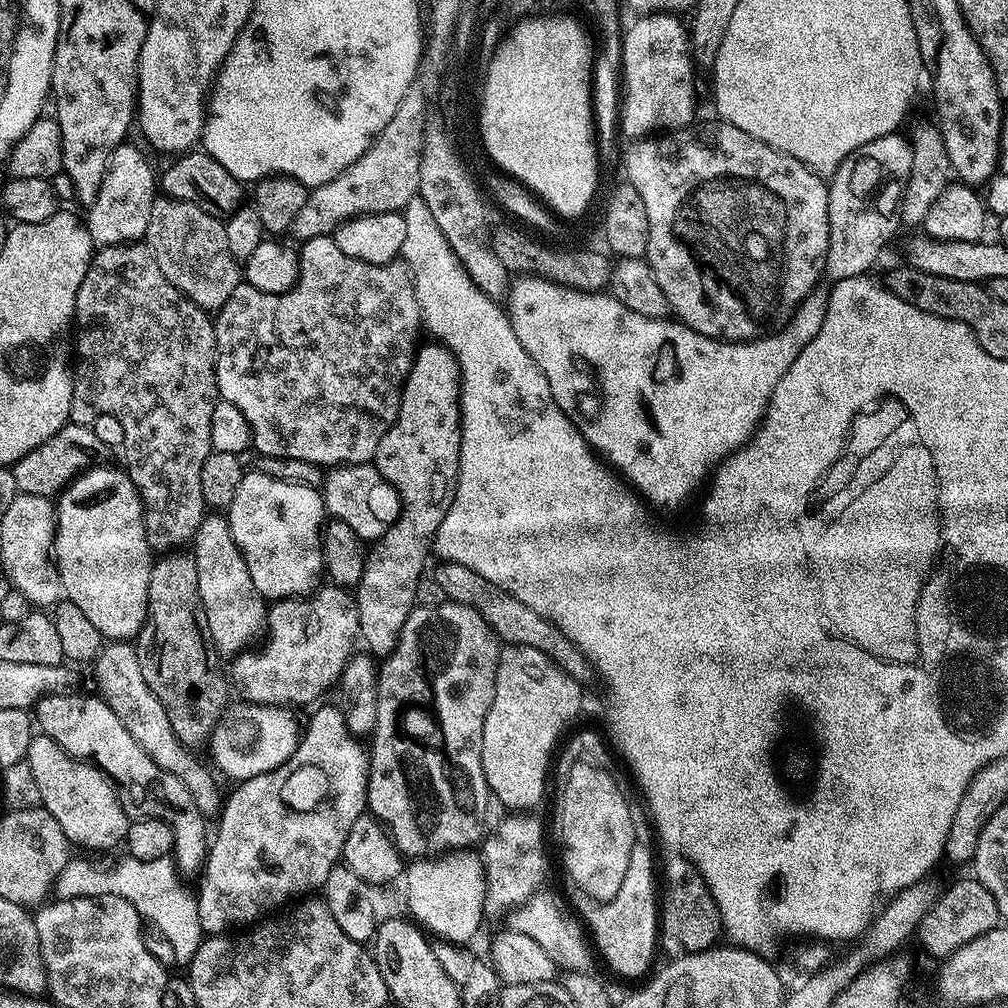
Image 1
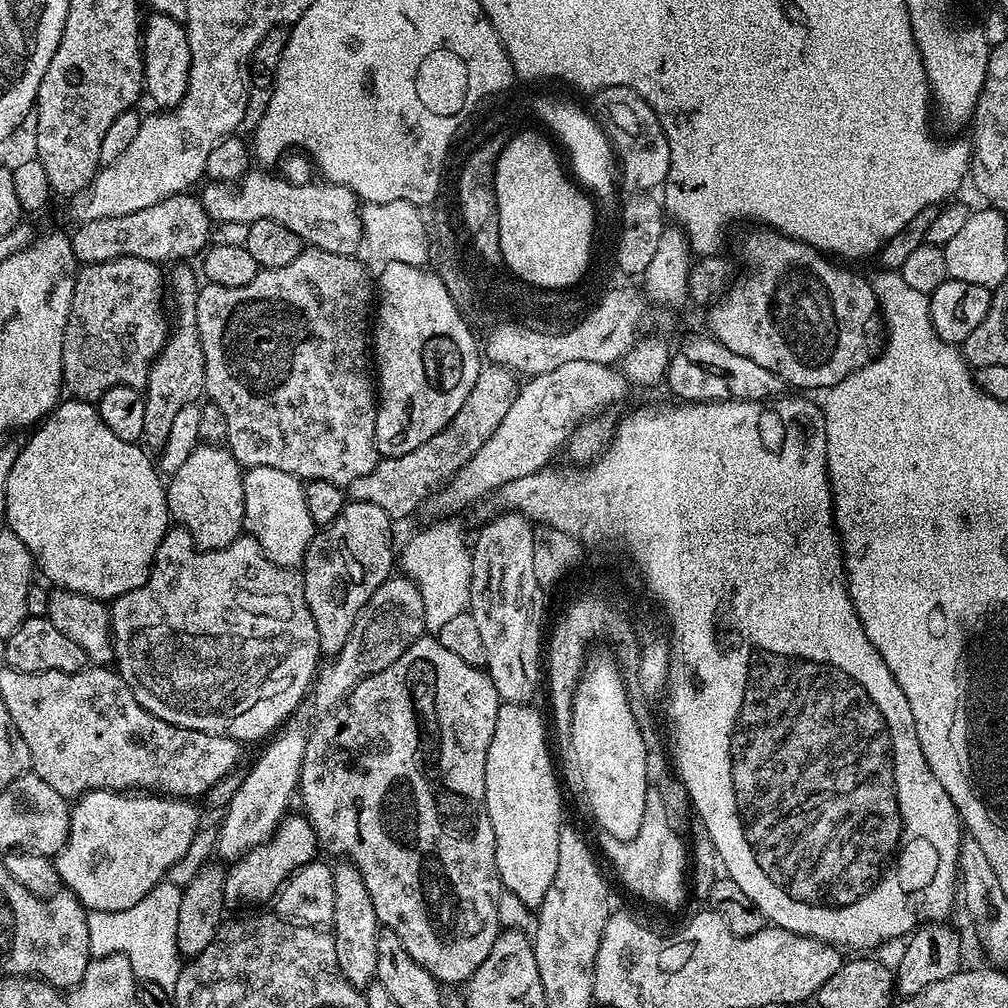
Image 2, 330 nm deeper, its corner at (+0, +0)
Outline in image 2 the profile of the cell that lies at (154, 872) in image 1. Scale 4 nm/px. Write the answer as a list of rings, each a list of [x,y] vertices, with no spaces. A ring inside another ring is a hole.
[[[163,880],[128,910],[120,912],[90,910],[87,929],[90,933],[91,957],[112,956],[122,953],[130,962],[137,980],[155,982],[172,993],[178,982],[182,957],[177,950],[178,909],[181,887]]]

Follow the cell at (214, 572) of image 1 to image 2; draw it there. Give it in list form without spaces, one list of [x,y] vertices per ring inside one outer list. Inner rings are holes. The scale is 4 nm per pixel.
[[[197,444],[194,454],[190,454],[190,458],[186,458],[186,462],[182,462],[182,466],[178,466],[178,470],[171,473],[166,491],[171,519],[190,533],[197,548],[201,550],[225,548],[244,532],[244,472],[241,464],[234,459],[227,447]]]

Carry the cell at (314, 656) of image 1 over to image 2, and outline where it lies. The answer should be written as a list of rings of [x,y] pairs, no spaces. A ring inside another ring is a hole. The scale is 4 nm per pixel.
[[[169,527],[168,533],[164,535],[154,554],[154,562],[146,582],[142,582],[142,586],[138,586],[138,590],[130,590],[111,601],[110,611],[112,614],[114,668],[120,673],[126,686],[130,686],[137,702],[146,710],[150,710],[150,714],[162,718],[162,722],[170,722],[174,726],[182,726],[190,730],[202,730],[211,736],[225,736],[241,742],[260,740],[266,735],[269,737],[289,719],[287,716],[299,706],[300,699],[303,696],[305,699],[309,695],[312,681],[322,660],[322,653],[318,646],[318,630],[314,626],[314,618],[310,614],[306,602],[303,575],[295,568],[283,568],[270,562],[270,558],[264,556],[256,539],[247,534],[241,534],[238,539],[230,542],[230,546],[225,548],[201,550],[196,547],[192,536],[185,528]]]

